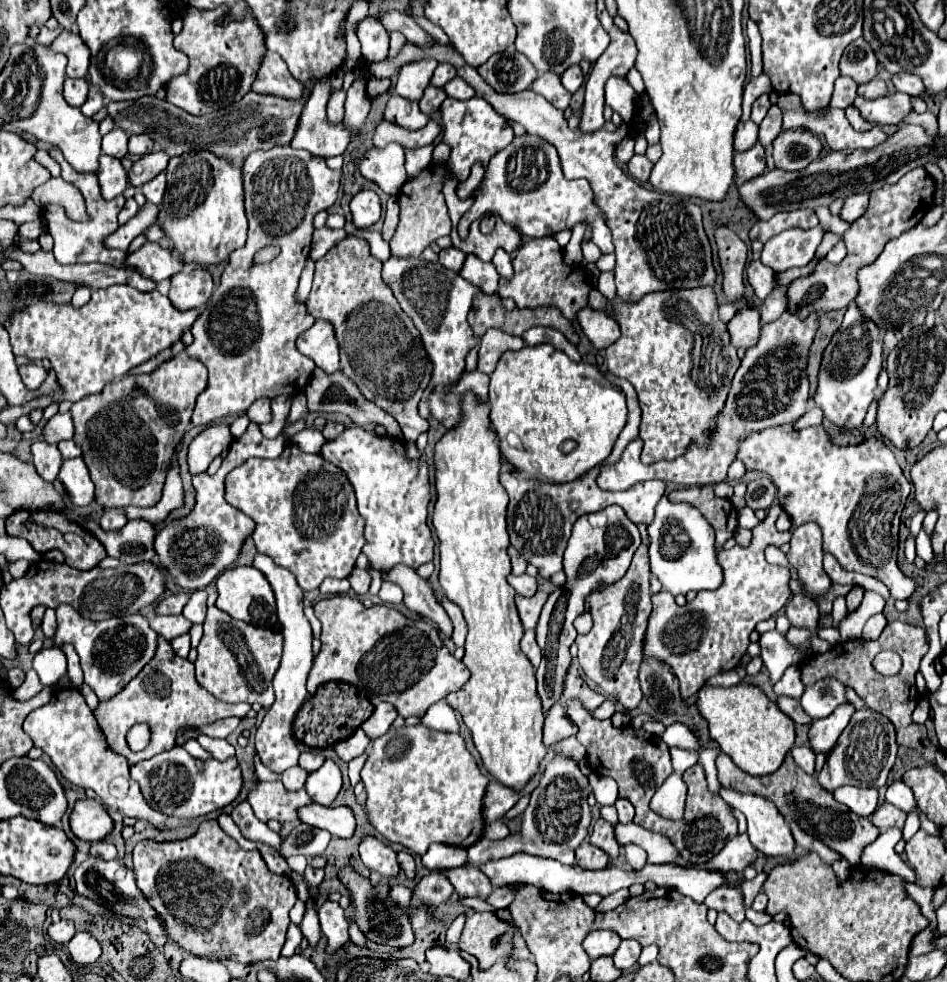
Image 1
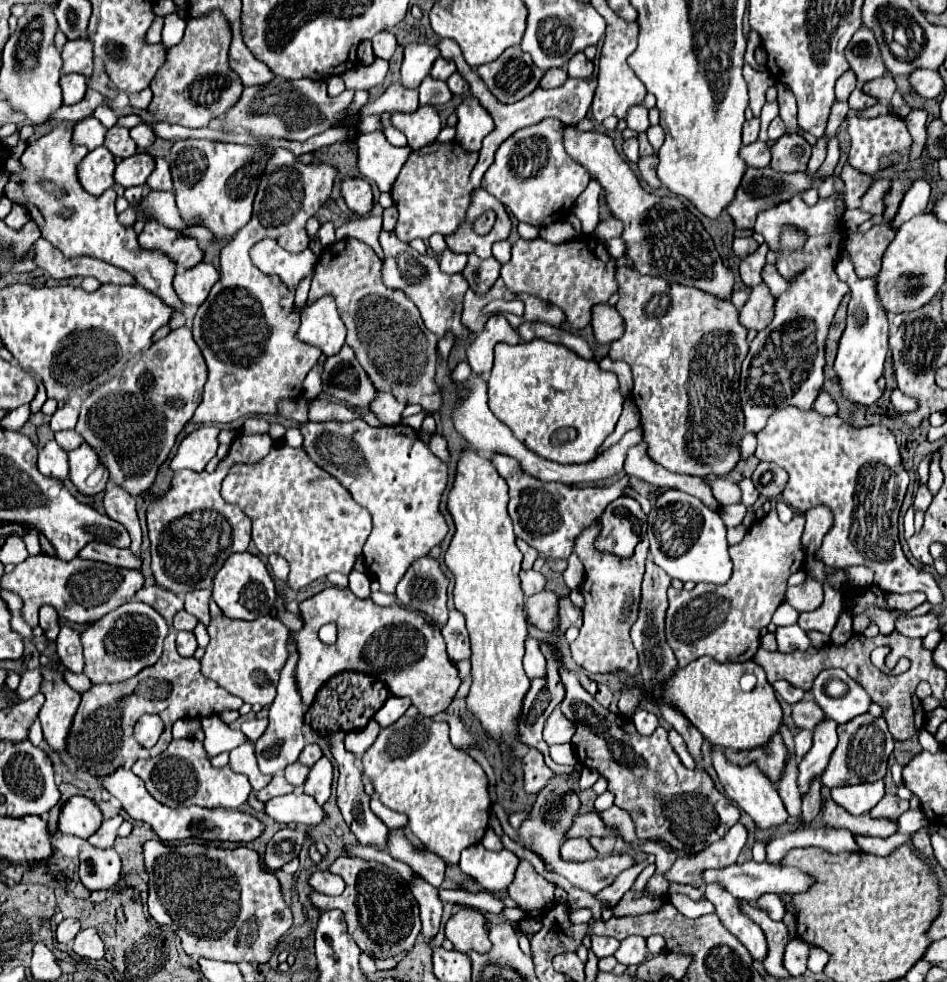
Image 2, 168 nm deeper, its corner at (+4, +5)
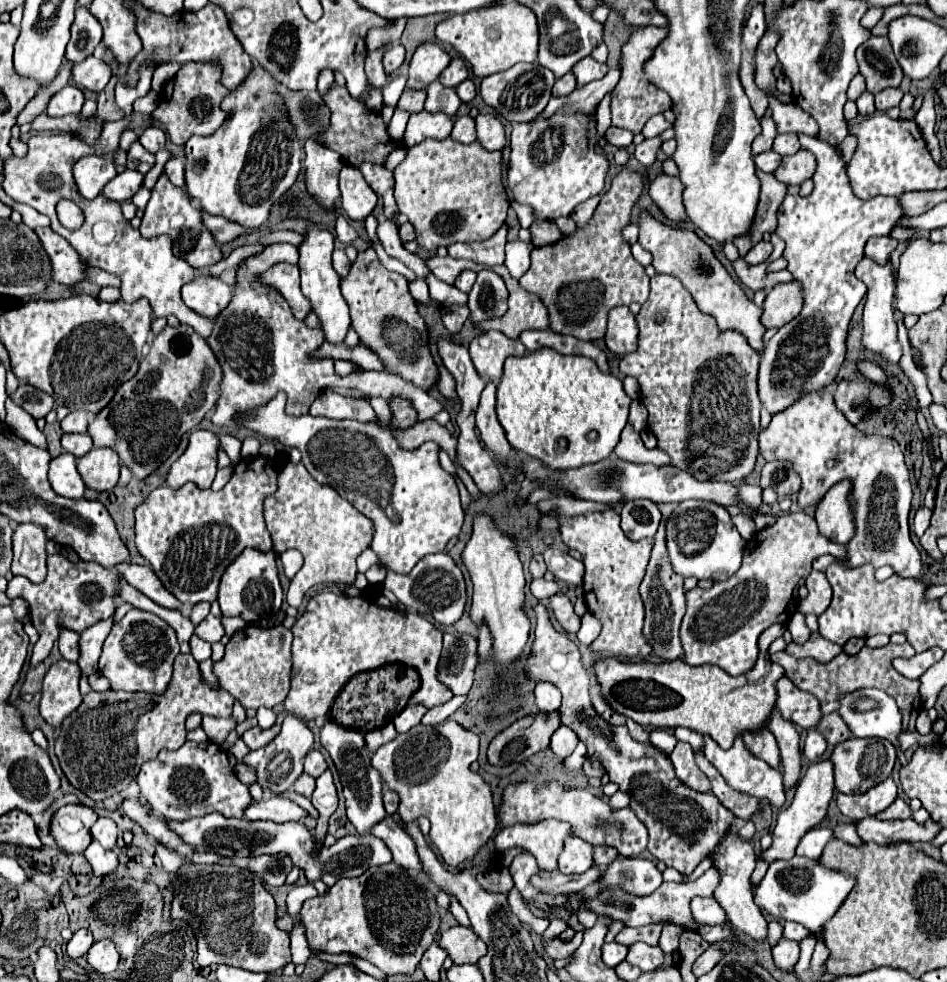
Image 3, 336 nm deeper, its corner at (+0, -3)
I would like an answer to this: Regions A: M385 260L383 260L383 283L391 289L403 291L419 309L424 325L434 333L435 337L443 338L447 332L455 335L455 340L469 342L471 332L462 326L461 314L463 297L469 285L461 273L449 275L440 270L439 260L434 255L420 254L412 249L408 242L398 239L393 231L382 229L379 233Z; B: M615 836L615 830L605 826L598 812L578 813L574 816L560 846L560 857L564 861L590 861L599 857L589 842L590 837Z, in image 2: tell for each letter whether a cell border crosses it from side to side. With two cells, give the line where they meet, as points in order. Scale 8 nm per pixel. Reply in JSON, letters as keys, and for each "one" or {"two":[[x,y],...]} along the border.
{"A":"one","B":{"two":[[589,839],[584,836],[578,836],[563,840]]}}

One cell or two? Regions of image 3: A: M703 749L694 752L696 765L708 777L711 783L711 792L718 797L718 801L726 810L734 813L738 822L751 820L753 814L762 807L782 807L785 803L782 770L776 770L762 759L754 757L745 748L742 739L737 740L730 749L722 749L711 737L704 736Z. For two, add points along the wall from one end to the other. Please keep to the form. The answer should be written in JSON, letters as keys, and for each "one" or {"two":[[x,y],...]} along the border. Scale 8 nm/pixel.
{"A":{"two":[[703,749],[703,754],[725,782],[732,788],[752,796],[761,807]]}}

